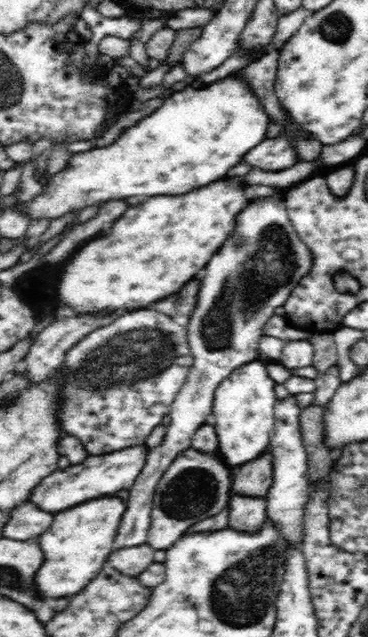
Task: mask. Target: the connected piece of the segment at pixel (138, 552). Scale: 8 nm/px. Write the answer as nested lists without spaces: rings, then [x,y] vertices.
[[[143,543],[123,550],[113,552],[113,556],[109,556],[107,564],[111,564],[113,568],[121,568],[122,573],[129,576],[137,577],[144,570],[147,570],[153,563],[153,553],[155,549],[149,547],[149,544]]]

